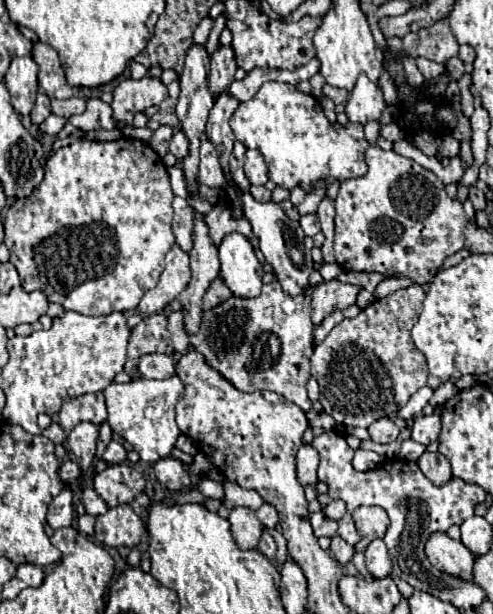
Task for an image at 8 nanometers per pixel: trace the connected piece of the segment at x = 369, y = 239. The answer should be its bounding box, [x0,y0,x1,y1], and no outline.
[335,145,467,285]

